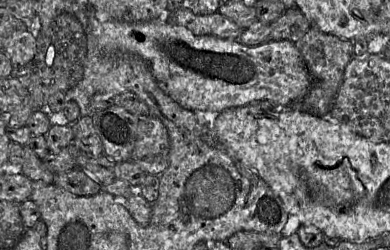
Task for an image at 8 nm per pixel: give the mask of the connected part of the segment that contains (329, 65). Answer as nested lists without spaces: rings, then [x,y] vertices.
[[[310,27],[295,44],[310,73],[312,83],[304,98],[291,106],[312,115],[328,117],[342,82],[344,70],[353,58],[353,40],[340,38],[333,34],[324,33],[316,27]]]

